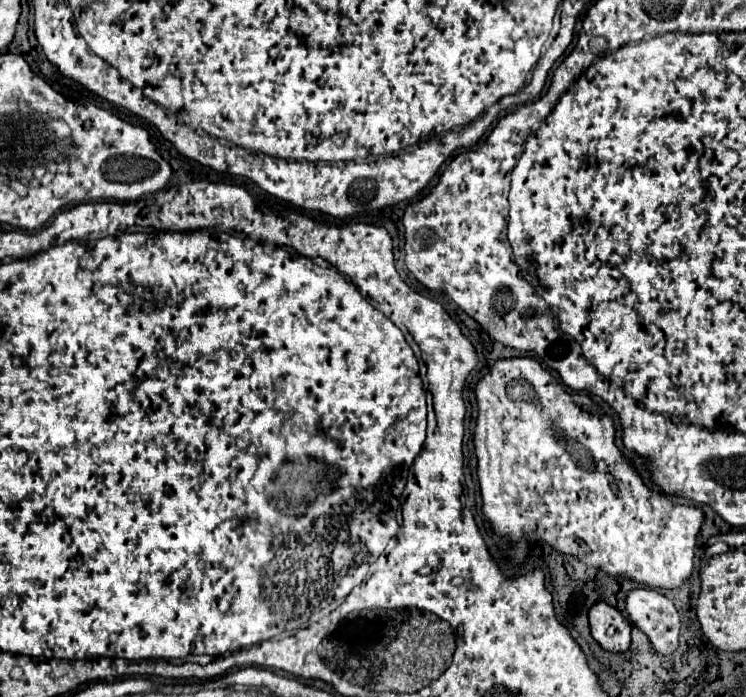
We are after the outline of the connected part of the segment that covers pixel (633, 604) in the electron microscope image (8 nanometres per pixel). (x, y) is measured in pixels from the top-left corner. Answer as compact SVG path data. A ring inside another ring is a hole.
M647 588L633 590L627 596L627 612L659 656L671 656L679 648L679 612L663 594Z

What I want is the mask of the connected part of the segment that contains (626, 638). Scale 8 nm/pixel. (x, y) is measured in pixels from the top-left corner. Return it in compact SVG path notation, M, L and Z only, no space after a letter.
M597 602L589 610L589 626L591 636L599 642L599 646L607 652L627 652L631 644L631 624L621 616L619 610L607 606L605 602Z

